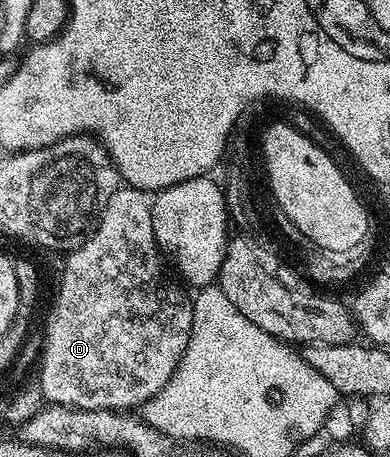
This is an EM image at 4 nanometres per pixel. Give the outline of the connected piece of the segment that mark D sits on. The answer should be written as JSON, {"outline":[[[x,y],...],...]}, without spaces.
{"outline":[[[120,185],[113,193],[113,197],[109,197],[109,205],[105,205],[99,223],[95,226],[95,232],[81,246],[76,247],[66,256],[61,274],[58,276],[60,278],[59,292],[55,295],[55,312],[47,319],[47,336],[43,339],[43,364],[39,367],[39,378],[37,378],[37,384],[43,391],[43,398],[48,404],[56,403],[90,411],[126,412],[128,409],[138,409],[145,401],[161,393],[169,377],[173,377],[173,373],[179,368],[179,362],[189,345],[189,337],[193,329],[193,299],[190,294],[186,295],[177,284],[171,283],[166,269],[163,268],[165,255],[154,235],[151,206],[152,200],[148,192],[138,191],[136,187]]]}

